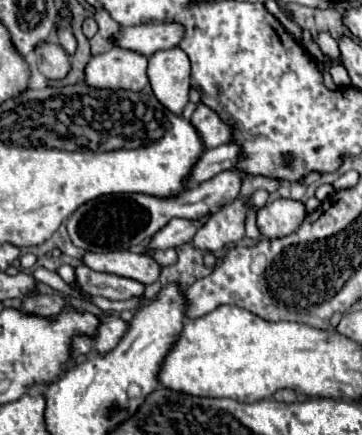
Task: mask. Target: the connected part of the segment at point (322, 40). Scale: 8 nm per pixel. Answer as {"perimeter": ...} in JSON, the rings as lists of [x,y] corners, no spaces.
{"perimeter":[[[321,33],[319,39],[317,39],[321,51],[329,57],[329,59],[337,59],[341,61],[341,51],[339,51],[339,43],[329,35],[329,33]]]}

